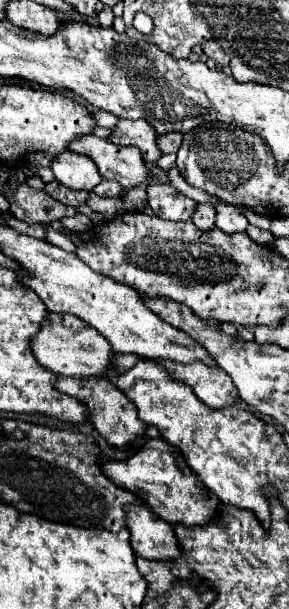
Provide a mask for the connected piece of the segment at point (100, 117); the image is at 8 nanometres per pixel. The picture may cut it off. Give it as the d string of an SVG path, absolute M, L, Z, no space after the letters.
M94 111L94 113L92 113L92 119L96 121L98 127L106 127L106 129L112 129L112 125L118 123L118 117L114 117L114 115L108 113L108 111Z

